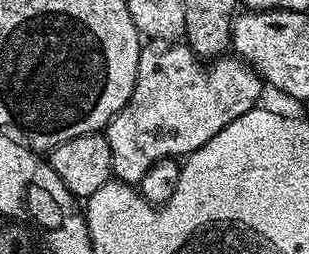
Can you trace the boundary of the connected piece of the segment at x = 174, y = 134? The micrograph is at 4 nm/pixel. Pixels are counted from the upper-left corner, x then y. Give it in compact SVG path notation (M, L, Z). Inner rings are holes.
M147 44L140 49L133 92L105 127L111 173L118 181L138 184L157 160L192 154L225 124L256 109L255 101L265 90L263 79L242 58L227 57L204 64L186 44Z

